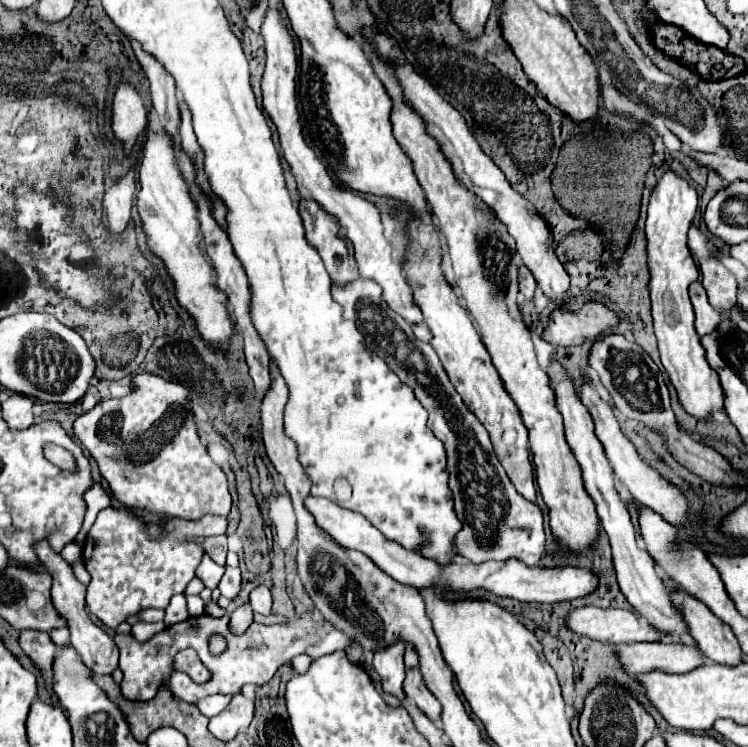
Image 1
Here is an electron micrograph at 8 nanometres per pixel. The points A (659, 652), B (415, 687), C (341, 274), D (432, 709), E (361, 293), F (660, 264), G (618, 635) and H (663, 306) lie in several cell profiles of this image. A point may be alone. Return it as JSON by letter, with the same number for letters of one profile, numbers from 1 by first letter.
{"A":1,"B":2,"C":3,"D":2,"E":4,"F":5,"G":6,"H":5}

